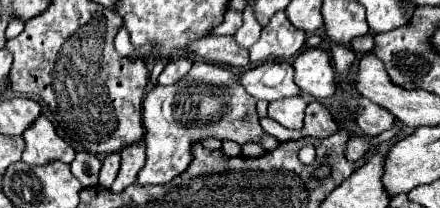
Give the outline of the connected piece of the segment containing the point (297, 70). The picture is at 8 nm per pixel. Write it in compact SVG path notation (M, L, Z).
M320 47L304 49L296 61L294 67L294 81L296 85L308 93L308 95L320 95L314 99L326 99L324 95L334 95L336 91L336 73L332 67L332 57L328 51Z

